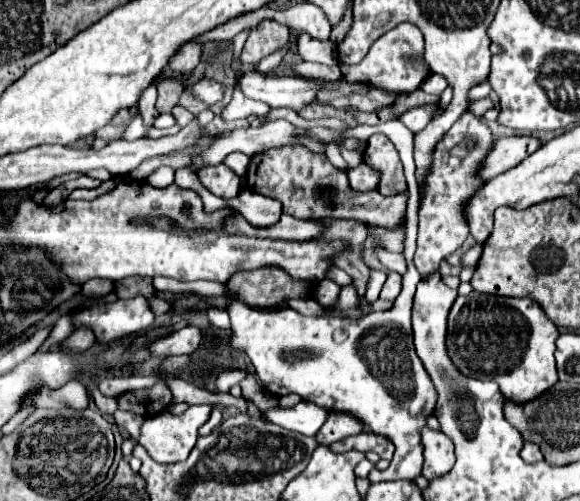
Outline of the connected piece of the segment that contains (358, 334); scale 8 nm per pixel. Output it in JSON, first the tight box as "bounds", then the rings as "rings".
{"bounds":[226,120,438,484],"rings":[[[341,120],[346,126],[346,139],[348,138],[355,138],[359,140],[368,140],[370,136],[375,133],[383,133],[388,138],[390,138],[391,142],[395,145],[396,149],[398,150],[400,159],[402,161],[404,167],[404,175],[406,177],[407,185],[408,185],[408,204],[406,210],[406,250],[404,250],[404,258],[406,258],[406,264],[408,264],[408,270],[406,270],[406,274],[402,276],[402,292],[400,292],[400,296],[396,298],[396,302],[392,304],[392,308],[390,310],[380,310],[380,312],[370,312],[370,314],[366,314],[364,318],[356,318],[356,320],[352,320],[352,318],[306,318],[306,316],[302,316],[302,314],[298,314],[296,310],[292,310],[292,308],[282,308],[282,310],[256,310],[256,308],[250,308],[250,306],[246,306],[246,304],[242,304],[242,302],[238,302],[238,300],[232,300],[232,302],[228,302],[226,304],[226,312],[228,312],[228,316],[230,316],[230,322],[232,322],[232,332],[230,332],[230,348],[232,350],[236,350],[236,352],[244,352],[250,360],[252,360],[252,364],[254,364],[254,370],[256,370],[256,374],[258,374],[258,378],[260,378],[260,382],[262,382],[262,386],[264,386],[264,390],[266,392],[270,392],[272,396],[286,396],[288,392],[296,392],[296,394],[300,394],[302,396],[302,400],[308,400],[308,402],[314,402],[314,404],[318,404],[318,406],[322,406],[322,408],[326,408],[328,412],[344,412],[344,414],[352,414],[352,416],[356,416],[362,424],[366,424],[372,432],[376,432],[376,434],[384,434],[386,438],[390,438],[390,440],[394,440],[394,446],[396,446],[396,452],[394,452],[394,458],[392,458],[392,462],[390,462],[390,466],[386,468],[386,470],[372,470],[370,472],[370,482],[372,484],[376,484],[376,482],[382,482],[382,480],[412,480],[412,478],[416,478],[416,476],[420,476],[420,470],[422,470],[422,428],[426,426],[426,418],[428,416],[432,416],[434,414],[434,410],[436,410],[436,400],[438,400],[438,394],[436,394],[436,388],[434,388],[434,384],[432,384],[432,380],[430,380],[430,376],[428,376],[428,372],[424,370],[424,364],[422,364],[422,360],[416,356],[416,350],[414,350],[414,342],[412,342],[412,326],[410,326],[410,312],[412,312],[412,298],[414,298],[414,292],[416,292],[416,284],[420,282],[420,274],[418,274],[418,270],[416,270],[416,266],[414,266],[414,254],[416,250],[416,240],[418,234],[418,201],[419,201],[419,188],[418,183],[415,177],[416,165],[414,162],[413,157],[413,149],[414,149],[414,133],[412,133],[403,123],[399,120],[391,120],[388,122],[384,122],[379,126],[368,126],[368,125],[357,125],[355,124],[346,124],[344,120]]]}

